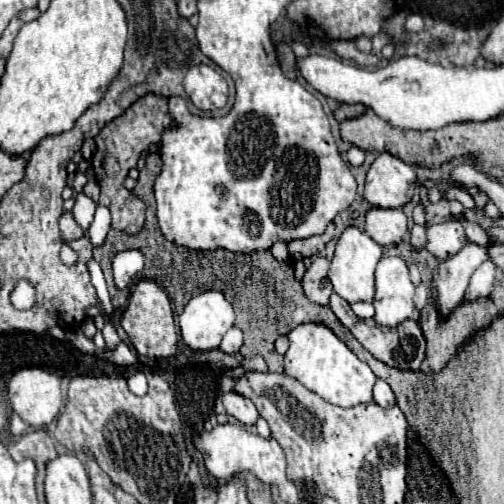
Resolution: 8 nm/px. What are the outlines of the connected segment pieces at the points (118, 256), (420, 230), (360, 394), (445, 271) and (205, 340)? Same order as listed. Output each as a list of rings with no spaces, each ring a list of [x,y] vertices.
[[[127,249],[113,255],[113,277],[117,289],[127,289],[133,277],[143,269],[145,255],[141,249]]]
[[[413,225],[409,245],[413,251],[421,251],[425,247],[425,227],[423,225]]]
[[[301,323],[287,337],[289,337],[289,349],[285,353],[285,373],[289,377],[297,379],[309,391],[317,393],[325,401],[329,401],[333,405],[339,405],[339,407],[353,407],[353,405],[361,405],[361,403],[371,403],[373,401],[373,385],[375,385],[377,377],[373,375],[369,365],[359,361],[357,355],[329,327],[325,327],[323,323]]]
[[[467,243],[457,255],[441,261],[439,267],[433,271],[435,307],[443,319],[447,319],[461,305],[473,271],[485,259],[489,259],[487,247]]]
[[[205,291],[193,297],[179,315],[181,341],[191,351],[213,351],[233,327],[235,313],[221,291]]]

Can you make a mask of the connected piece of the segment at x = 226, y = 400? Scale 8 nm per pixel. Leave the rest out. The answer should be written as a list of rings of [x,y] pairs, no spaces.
[[[225,391],[223,393],[223,405],[225,405],[227,415],[235,417],[243,425],[255,425],[257,417],[259,417],[253,401],[245,399],[243,395],[237,395],[235,391]]]

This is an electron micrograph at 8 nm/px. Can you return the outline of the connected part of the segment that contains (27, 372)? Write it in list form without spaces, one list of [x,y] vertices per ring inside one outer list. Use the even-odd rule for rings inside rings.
[[[39,367],[19,369],[7,383],[7,399],[27,425],[45,427],[63,407],[61,379]]]

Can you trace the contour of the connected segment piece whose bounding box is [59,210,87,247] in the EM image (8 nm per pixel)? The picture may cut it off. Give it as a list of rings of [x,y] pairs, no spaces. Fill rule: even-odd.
[[[71,210],[64,212],[59,219],[59,229],[61,232],[61,238],[63,246],[67,246],[67,243],[76,240],[87,234],[86,230],[83,230],[75,220],[73,219]]]

